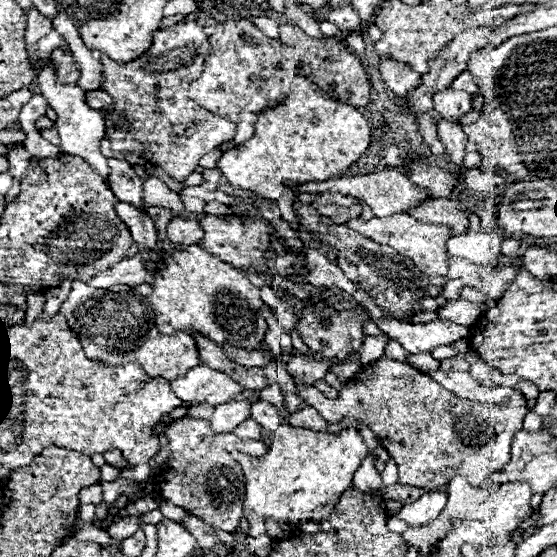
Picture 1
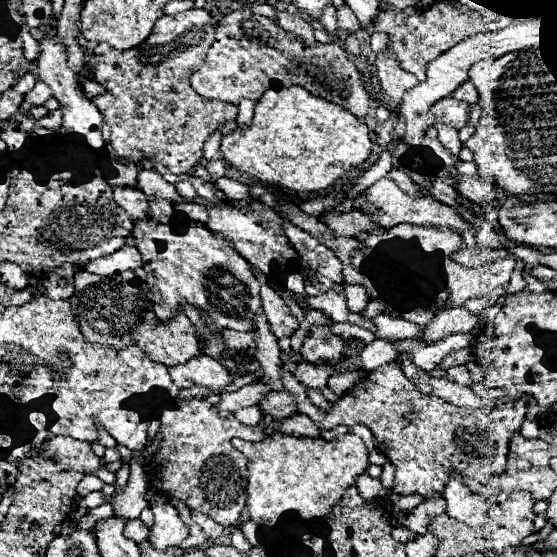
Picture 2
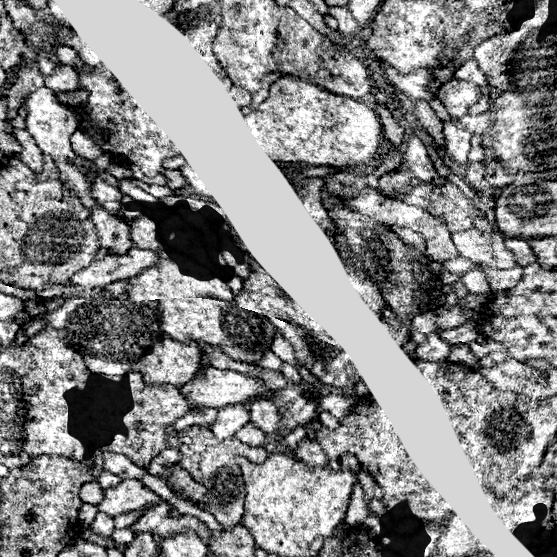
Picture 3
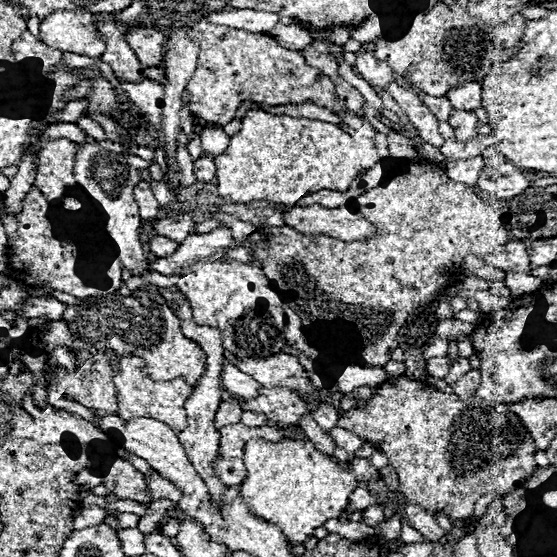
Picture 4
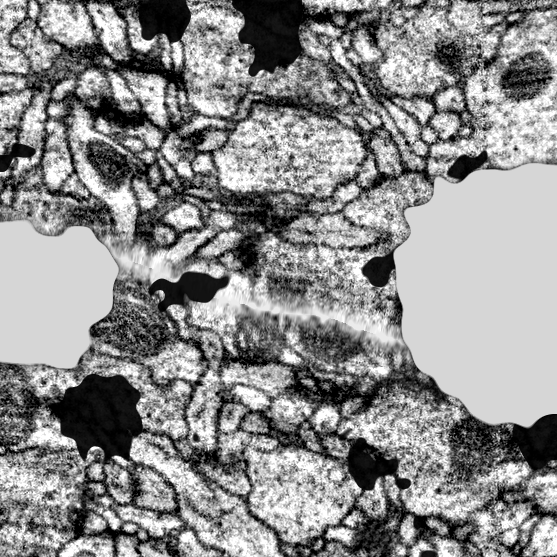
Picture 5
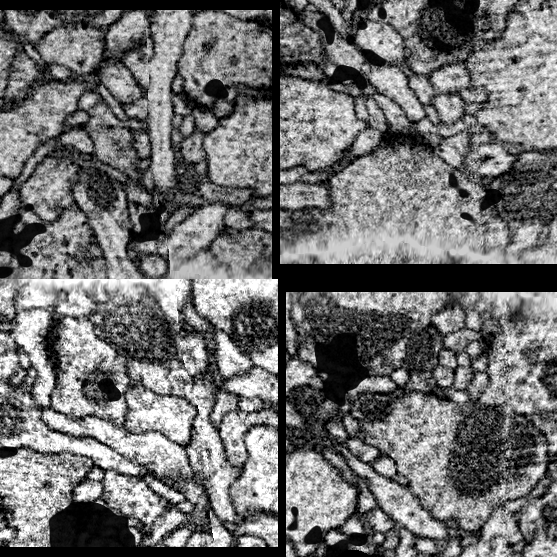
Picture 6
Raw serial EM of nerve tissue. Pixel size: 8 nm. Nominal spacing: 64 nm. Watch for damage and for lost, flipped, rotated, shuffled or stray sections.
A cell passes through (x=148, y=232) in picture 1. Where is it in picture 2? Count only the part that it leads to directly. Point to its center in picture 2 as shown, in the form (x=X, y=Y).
(x=132, y=200)

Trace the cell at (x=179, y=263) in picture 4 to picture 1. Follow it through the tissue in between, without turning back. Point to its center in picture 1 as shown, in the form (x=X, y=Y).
(x=131, y=271)

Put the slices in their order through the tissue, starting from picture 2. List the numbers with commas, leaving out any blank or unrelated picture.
2, 1, 3, 5, 4, 6

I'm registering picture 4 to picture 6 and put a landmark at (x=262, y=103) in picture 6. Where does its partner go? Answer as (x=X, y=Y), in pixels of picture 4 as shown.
(x=274, y=118)

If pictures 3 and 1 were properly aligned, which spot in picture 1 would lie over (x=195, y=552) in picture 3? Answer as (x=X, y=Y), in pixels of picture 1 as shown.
(x=191, y=550)

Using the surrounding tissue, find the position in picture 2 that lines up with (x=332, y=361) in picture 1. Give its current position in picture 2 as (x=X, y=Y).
(x=331, y=372)

